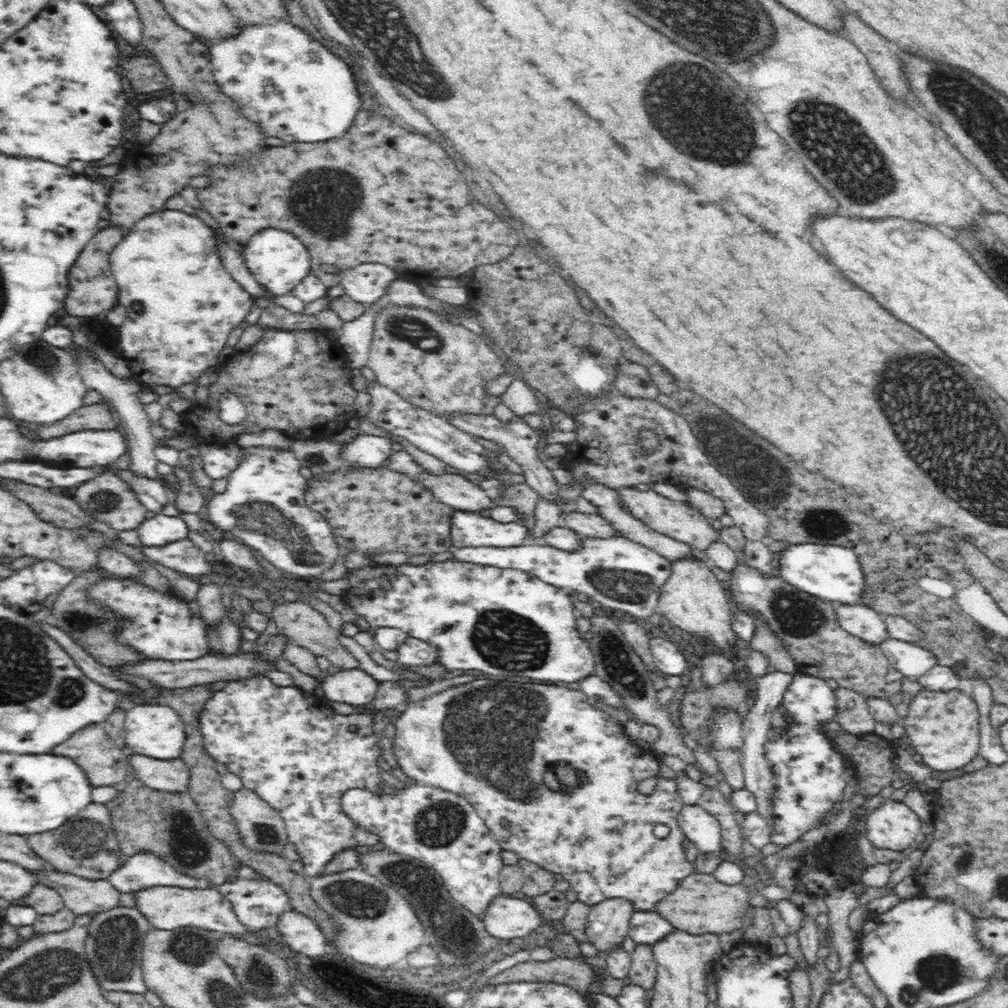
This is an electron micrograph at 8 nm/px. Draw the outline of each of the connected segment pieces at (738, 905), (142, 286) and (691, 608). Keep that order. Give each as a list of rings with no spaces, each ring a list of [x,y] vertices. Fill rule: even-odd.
[[[694,872],[682,878],[678,882],[678,888],[674,888],[674,892],[668,892],[668,896],[658,900],[652,910],[664,920],[668,920],[676,930],[688,932],[692,936],[702,936],[710,932],[732,934],[744,926],[744,916],[746,910],[750,908],[748,898],[750,898],[750,888],[742,884],[728,886],[718,882],[712,874]]]
[[[164,210],[138,220],[126,240],[122,240],[122,244],[112,252],[110,266],[120,286],[118,302],[128,310],[128,318],[120,328],[120,348],[126,362],[132,366],[134,378],[144,382],[144,386],[162,384],[178,388],[196,382],[208,368],[218,368],[222,364],[218,362],[218,356],[226,346],[230,332],[250,316],[254,306],[252,294],[248,294],[246,288],[226,272],[220,256],[218,234],[200,218],[192,216],[192,210]]]
[[[678,560],[672,562],[672,576],[662,586],[658,614],[662,614],[672,626],[686,630],[688,634],[710,640],[720,652],[732,652],[736,642],[734,632],[734,602],[726,588],[726,582],[716,578],[712,568],[696,560]]]

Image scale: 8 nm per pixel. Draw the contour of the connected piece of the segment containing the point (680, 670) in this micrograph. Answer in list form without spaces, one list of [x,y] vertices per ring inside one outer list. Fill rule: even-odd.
[[[650,638],[650,650],[652,650],[652,658],[658,670],[662,670],[664,674],[672,674],[672,676],[686,676],[686,670],[694,664],[688,662],[684,658],[684,654],[680,652],[678,644],[674,644],[674,640],[664,640],[664,638]]]

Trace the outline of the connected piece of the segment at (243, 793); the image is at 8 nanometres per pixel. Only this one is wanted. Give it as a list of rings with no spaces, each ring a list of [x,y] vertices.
[[[242,788],[234,792],[230,808],[230,814],[238,822],[236,826],[250,850],[282,854],[286,844],[290,842],[288,830],[280,814],[268,802],[258,798],[254,790]]]

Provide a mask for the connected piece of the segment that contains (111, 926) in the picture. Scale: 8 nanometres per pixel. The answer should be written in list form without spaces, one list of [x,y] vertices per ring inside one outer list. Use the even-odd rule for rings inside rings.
[[[112,908],[102,914],[94,914],[96,918],[90,922],[86,954],[90,956],[90,966],[94,968],[94,976],[104,992],[126,992],[126,994],[146,994],[150,992],[144,982],[144,938],[154,928],[144,912],[134,908]]]

